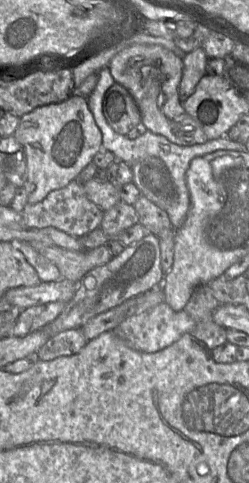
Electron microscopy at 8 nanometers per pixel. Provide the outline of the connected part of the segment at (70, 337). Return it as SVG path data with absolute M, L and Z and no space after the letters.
M80 328L69 329L51 336L37 351L38 358L50 361L60 356L70 356L78 353L87 343Z

